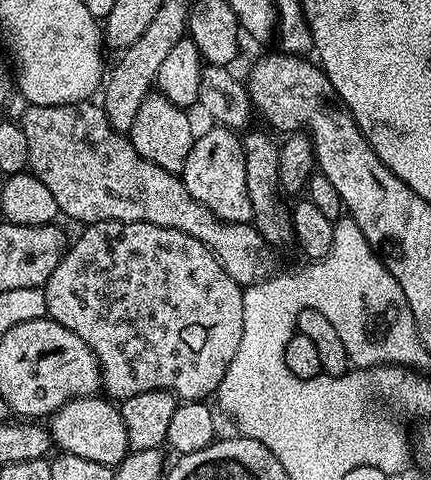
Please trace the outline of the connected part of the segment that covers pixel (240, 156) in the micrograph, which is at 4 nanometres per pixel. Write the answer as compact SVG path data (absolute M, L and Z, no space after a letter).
M209 125L209 130L204 135L197 137L190 148L190 156L186 156L186 164L182 171L184 187L198 204L202 204L214 216L218 216L223 222L252 222L252 205L250 204L250 192L246 192L246 156L241 135L235 130L227 130L225 126Z

